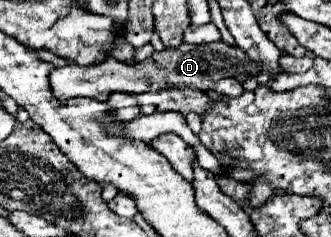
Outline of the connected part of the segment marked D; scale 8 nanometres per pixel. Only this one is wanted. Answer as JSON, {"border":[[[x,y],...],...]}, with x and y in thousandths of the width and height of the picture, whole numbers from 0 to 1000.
{"border":[[[671,169],[640,186],[544,186],[538,203],[502,203],[489,219],[465,219],[453,245],[441,245],[423,270],[375,270],[350,245],[326,245],[308,270],[284,278],[236,278],[236,270],[199,270],[193,287],[169,287],[151,312],[157,388],[181,430],[199,430],[224,405],[260,405],[302,430],[320,430],[332,397],[344,388],[381,388],[381,397],[429,397],[429,388],[471,388],[483,371],[580,371],[634,388],[647,380],[647,354],[671,329],[713,329],[725,354],[743,346],[755,321],[792,312],[737,219],[713,194],[689,194]]]}

